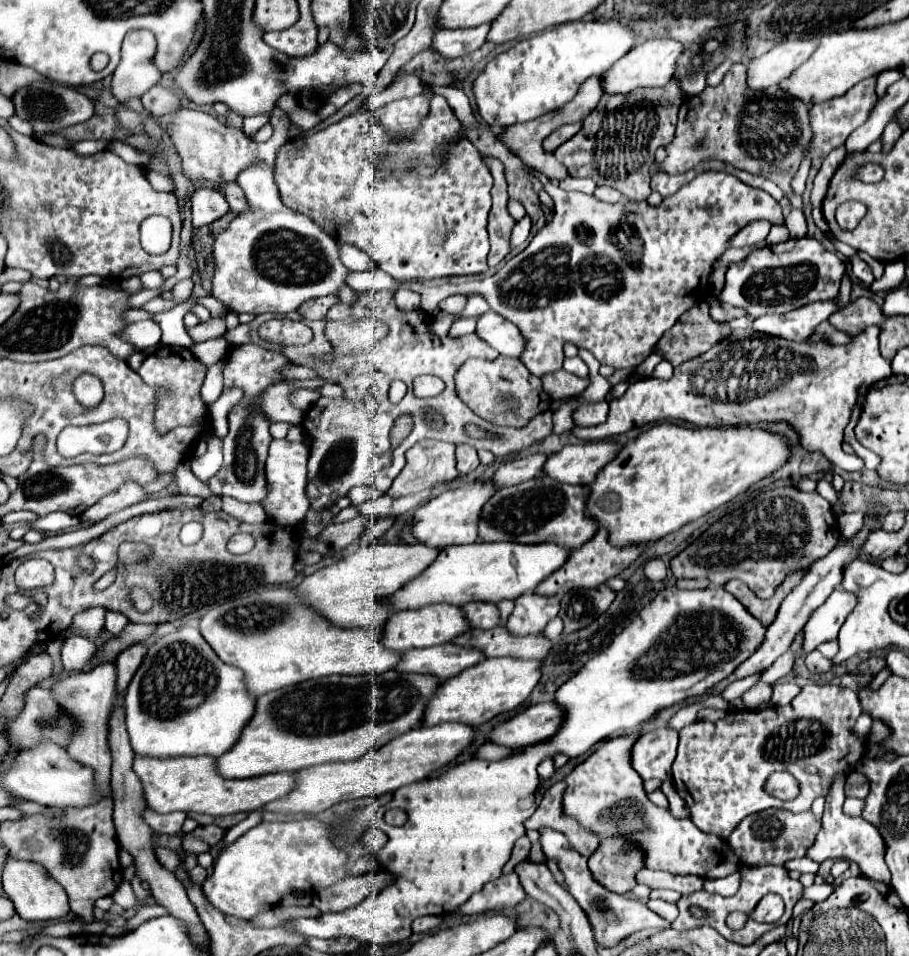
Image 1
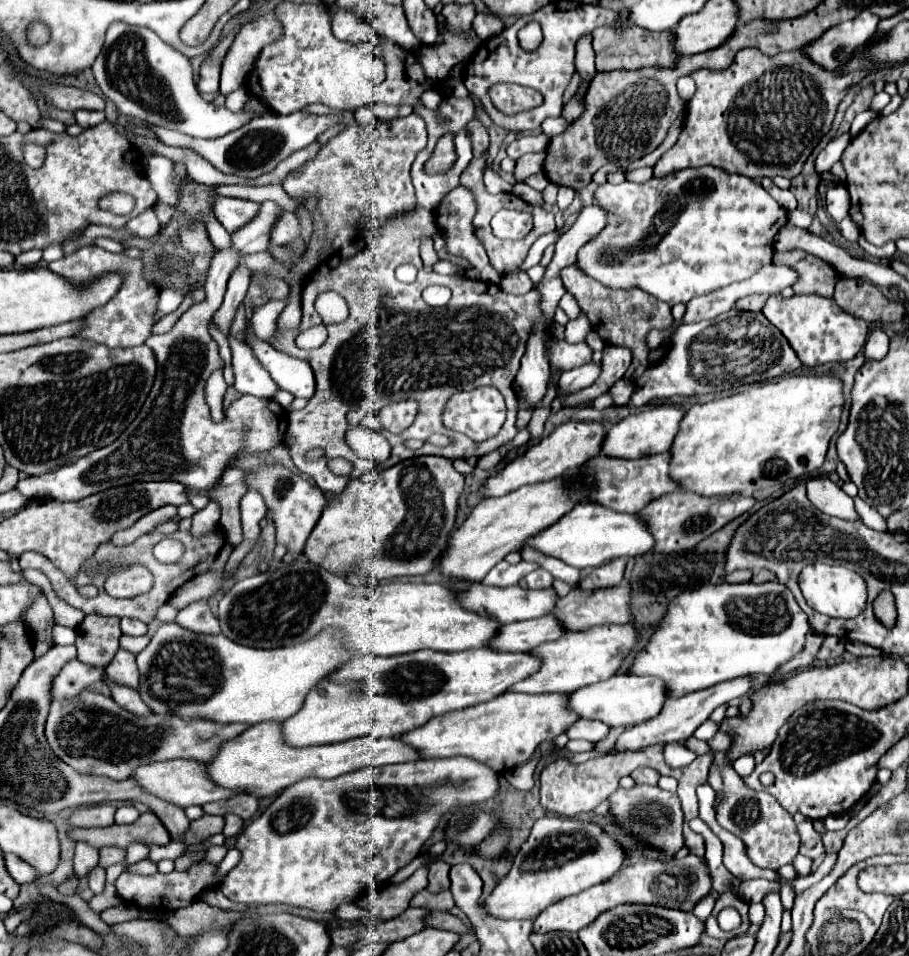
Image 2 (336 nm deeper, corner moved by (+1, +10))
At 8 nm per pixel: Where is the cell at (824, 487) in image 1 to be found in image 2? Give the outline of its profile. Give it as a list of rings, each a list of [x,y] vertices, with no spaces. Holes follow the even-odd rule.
[[[858,496],[854,498],[854,506],[856,506],[856,512],[858,512],[860,520],[862,520],[868,528],[878,530],[878,532],[888,532],[888,528],[886,528],[886,520],[884,520],[874,508],[870,508],[866,502],[862,502]]]

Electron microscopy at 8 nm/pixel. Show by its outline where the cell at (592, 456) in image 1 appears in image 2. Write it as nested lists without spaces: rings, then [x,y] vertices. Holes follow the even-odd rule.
[[[658,406],[638,414],[630,414],[608,430],[608,436],[602,444],[602,452],[606,456],[616,456],[616,458],[642,458],[642,456],[666,452],[674,444],[674,438],[680,430],[680,420],[684,418],[684,414],[686,412],[678,406]]]

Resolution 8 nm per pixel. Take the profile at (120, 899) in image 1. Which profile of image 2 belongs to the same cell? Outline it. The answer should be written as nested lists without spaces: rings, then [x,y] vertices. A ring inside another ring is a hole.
[[[200,862],[196,866],[192,866],[190,870],[186,872],[170,872],[170,874],[160,874],[156,872],[154,876],[138,876],[138,874],[128,874],[128,872],[122,872],[118,876],[118,880],[114,882],[116,886],[116,892],[118,896],[128,902],[128,904],[136,904],[140,908],[146,908],[146,906],[152,906],[152,908],[160,908],[160,910],[168,910],[168,912],[174,912],[178,908],[186,908],[190,904],[196,902],[196,898],[208,890],[208,888],[214,888],[218,886],[218,864],[212,864],[212,862]]]

